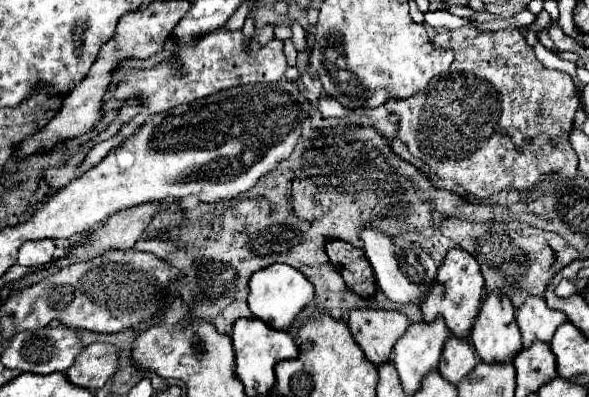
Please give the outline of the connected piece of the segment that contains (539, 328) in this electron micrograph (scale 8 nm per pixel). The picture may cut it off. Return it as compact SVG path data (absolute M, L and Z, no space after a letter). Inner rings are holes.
M527 297L517 311L517 325L523 335L523 347L531 347L535 341L551 343L559 325L567 323L565 313L553 311L541 297Z

